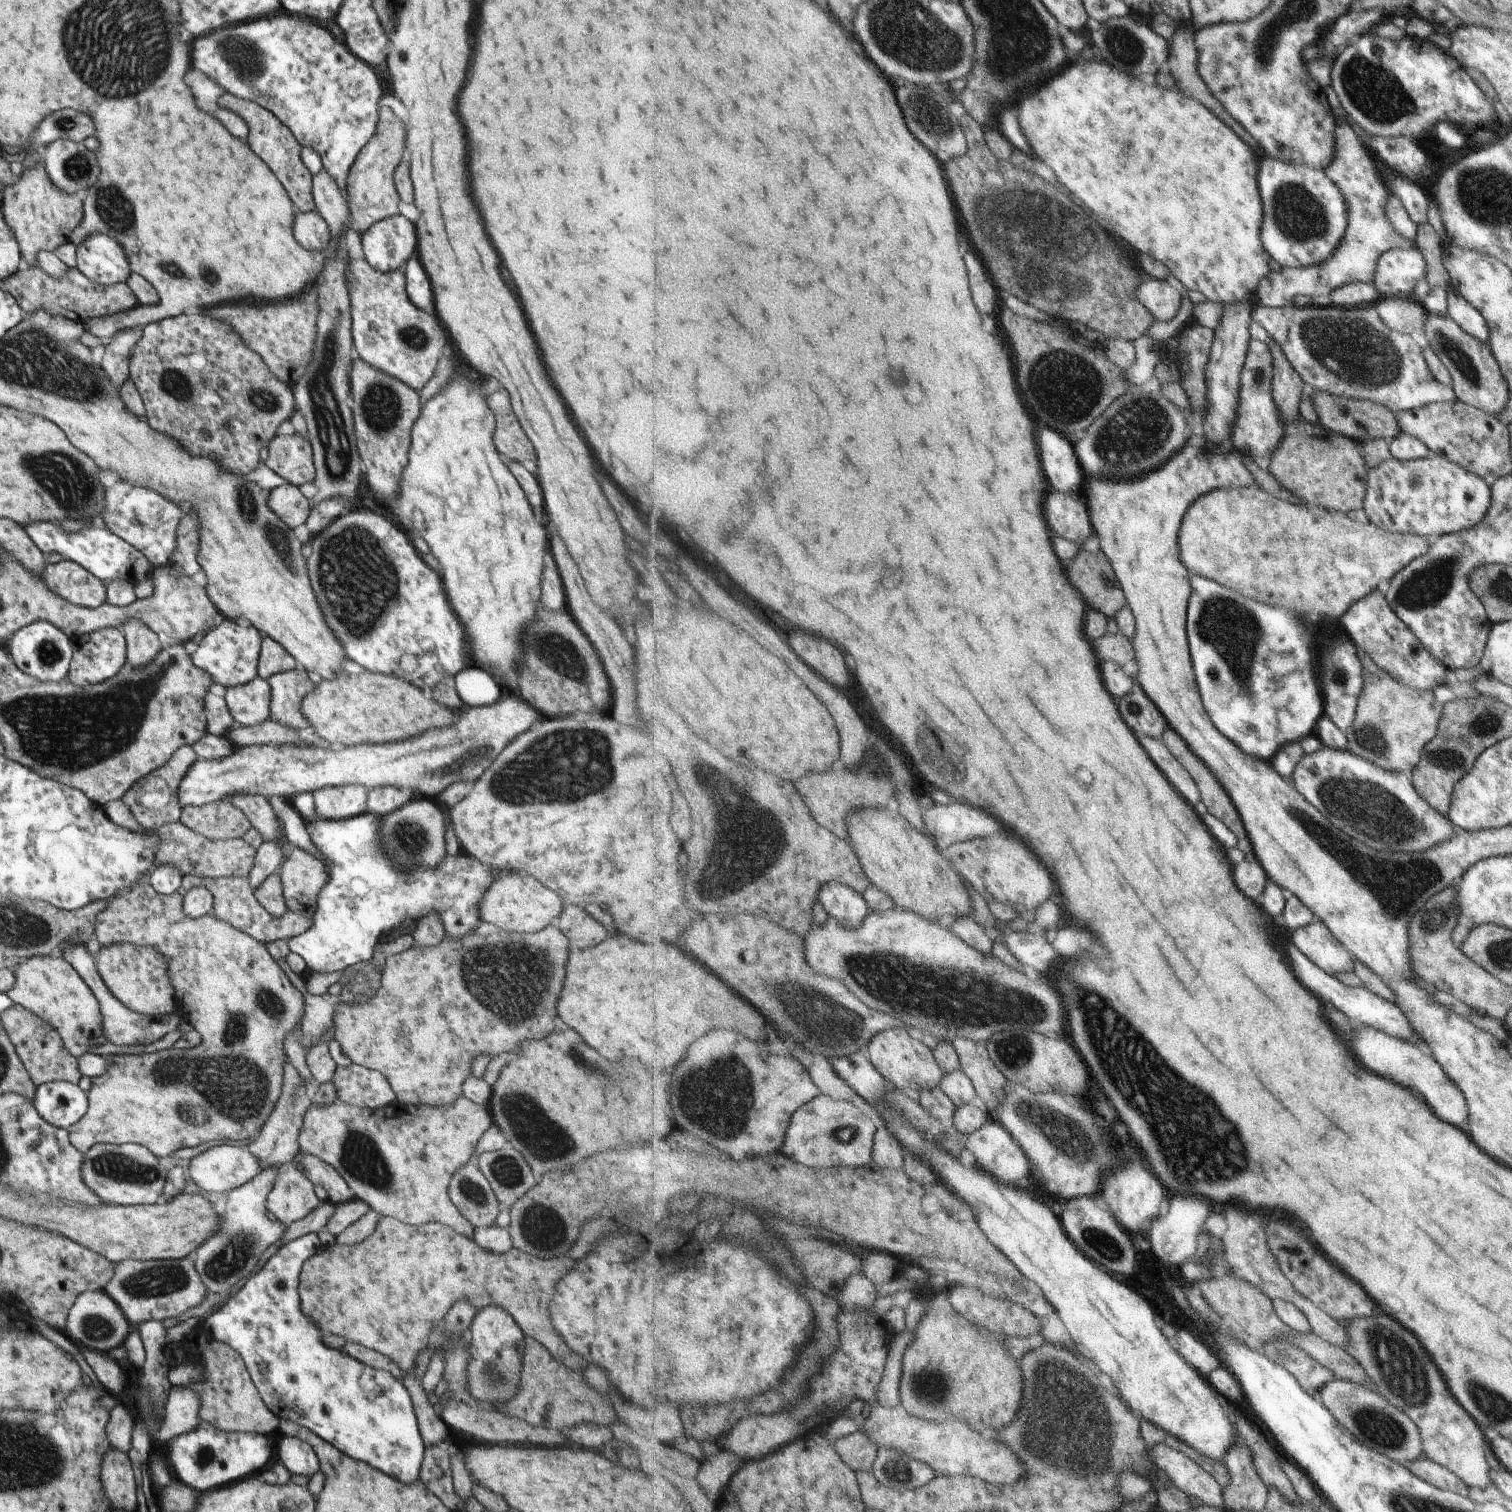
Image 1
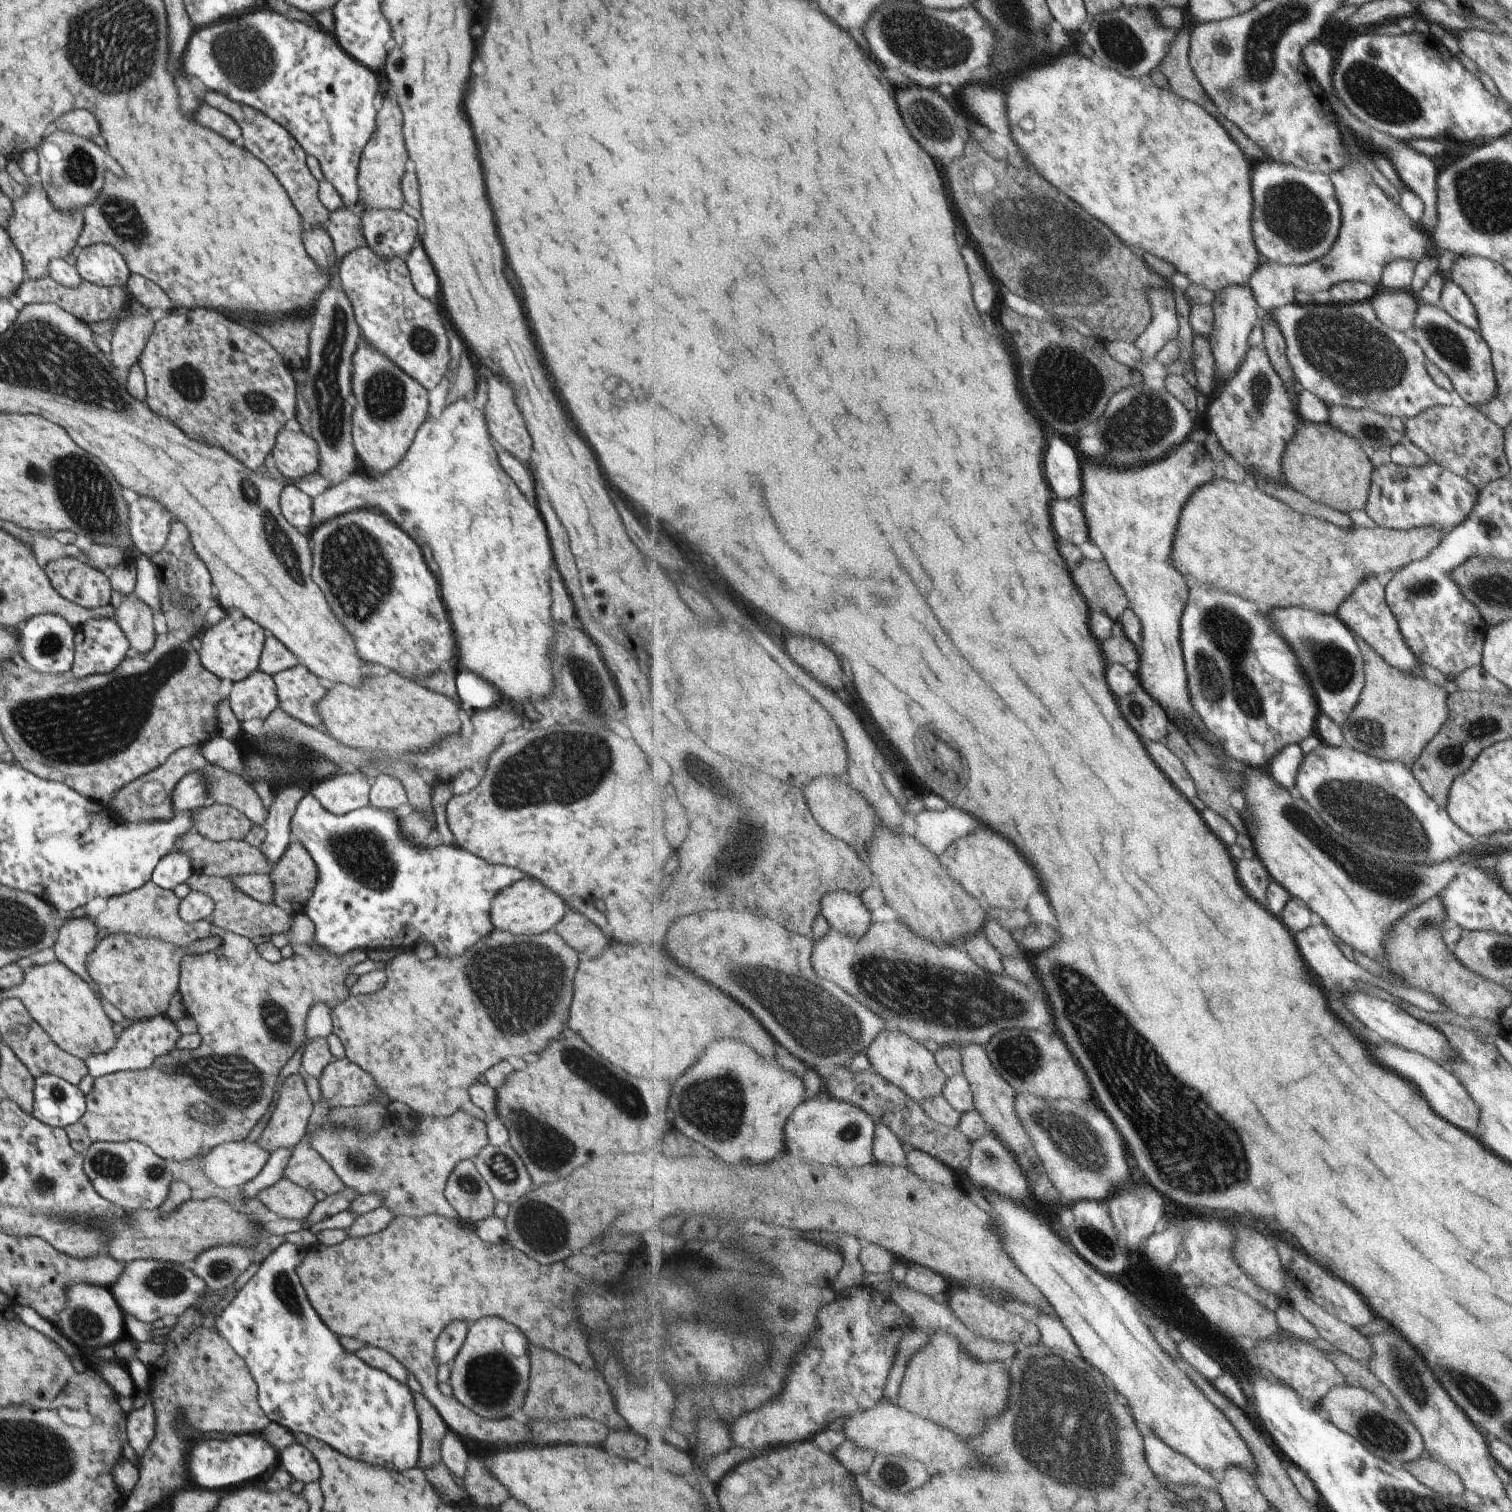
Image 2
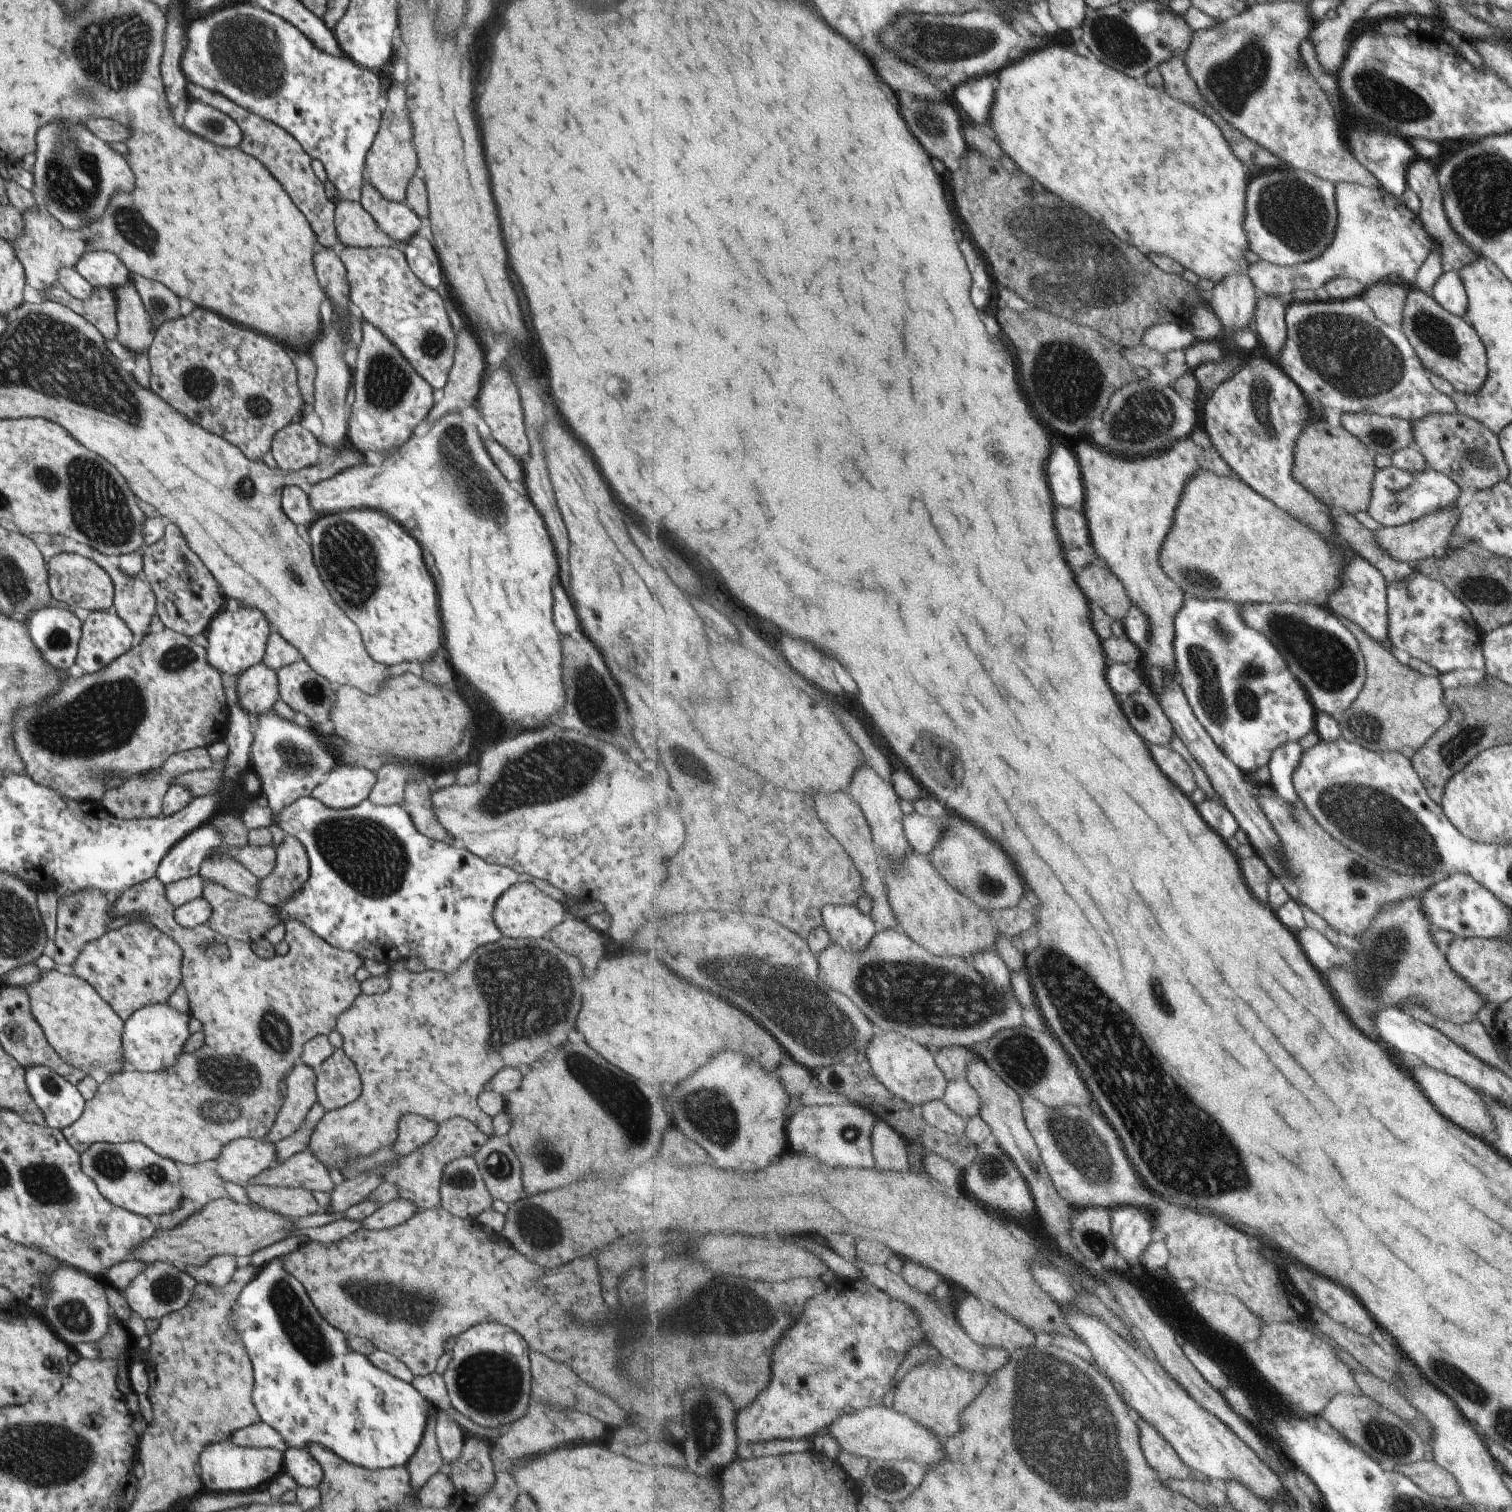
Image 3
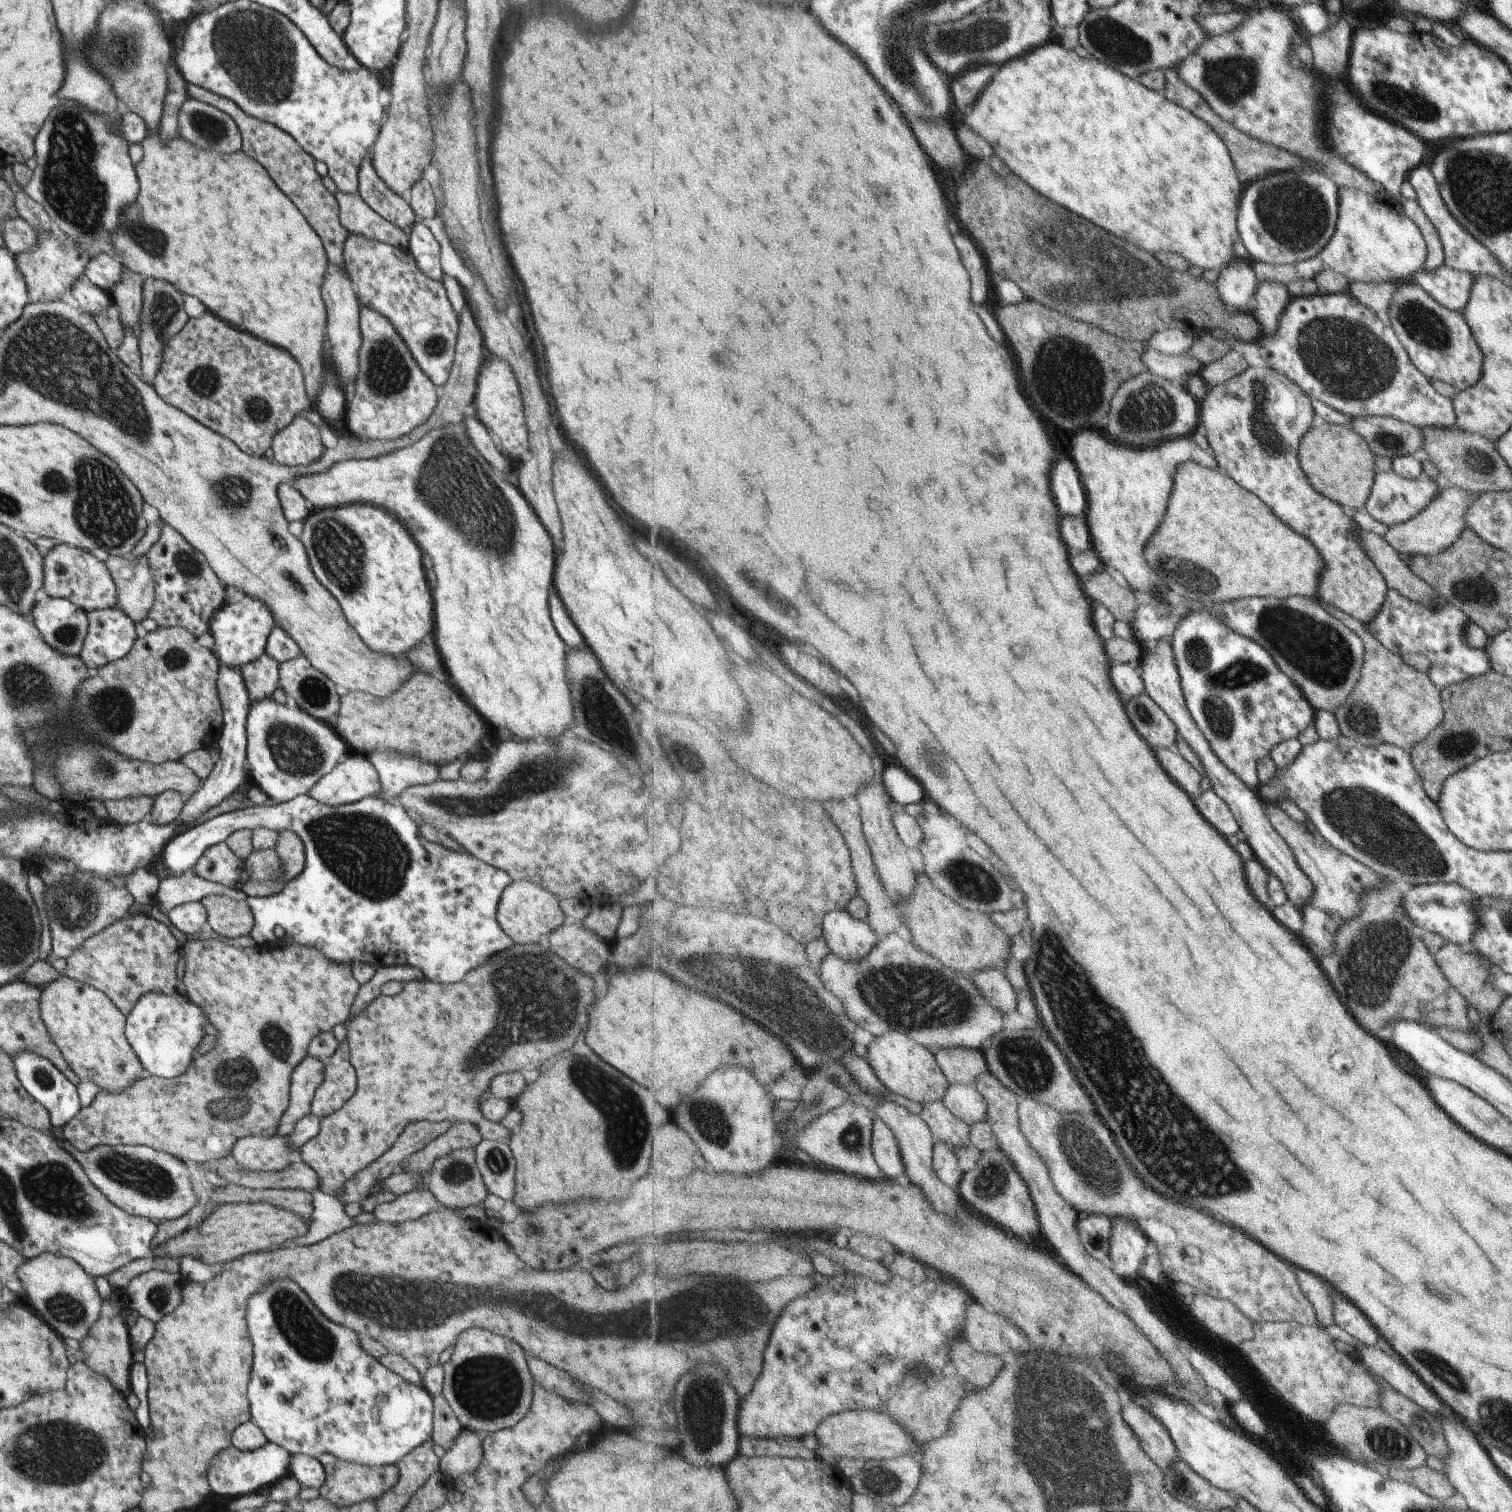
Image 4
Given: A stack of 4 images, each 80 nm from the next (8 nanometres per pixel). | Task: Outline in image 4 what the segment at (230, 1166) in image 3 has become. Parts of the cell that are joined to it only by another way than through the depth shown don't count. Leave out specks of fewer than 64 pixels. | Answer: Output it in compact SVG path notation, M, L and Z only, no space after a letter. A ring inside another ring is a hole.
M244 1136L233 1143L229 1155L235 1164L250 1171L282 1171L299 1156L288 1145L286 1136Z

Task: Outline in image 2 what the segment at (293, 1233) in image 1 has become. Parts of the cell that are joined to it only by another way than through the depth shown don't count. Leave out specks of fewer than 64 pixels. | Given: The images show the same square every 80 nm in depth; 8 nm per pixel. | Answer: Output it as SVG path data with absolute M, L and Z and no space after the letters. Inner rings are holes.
M343 1185L336 1193L326 1195L322 1201L316 1201L311 1212L303 1218L304 1229L347 1209L357 1195L359 1194L355 1189Z

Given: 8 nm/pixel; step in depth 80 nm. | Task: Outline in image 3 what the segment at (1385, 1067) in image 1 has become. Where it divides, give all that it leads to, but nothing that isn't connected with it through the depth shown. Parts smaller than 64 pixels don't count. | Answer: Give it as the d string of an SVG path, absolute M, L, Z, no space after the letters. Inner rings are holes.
M1410 1061L1413 1066L1413 1076L1417 1078L1417 1082L1421 1082L1421 1090L1425 1090L1425 1094L1429 1094L1429 1098L1433 1098L1433 1106L1437 1106L1437 1110L1441 1110L1441 1114L1445 1114L1445 1118L1453 1118L1453 1122L1457 1122L1457 1126L1465 1126L1465 1130L1469 1130L1471 1134L1477 1136L1485 1136L1493 1132L1493 1120L1487 1114L1486 1104L1484 1100L1477 1094L1472 1087L1468 1087L1460 1079L1444 1072L1423 1065L1418 1061Z

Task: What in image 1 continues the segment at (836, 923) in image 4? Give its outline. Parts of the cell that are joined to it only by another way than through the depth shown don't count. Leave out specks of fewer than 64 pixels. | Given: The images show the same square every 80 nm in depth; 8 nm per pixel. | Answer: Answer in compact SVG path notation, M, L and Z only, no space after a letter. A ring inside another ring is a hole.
M827 882L821 888L819 898L828 914L837 919L841 926L851 930L859 928L866 916L871 914L861 890L856 891L843 883Z

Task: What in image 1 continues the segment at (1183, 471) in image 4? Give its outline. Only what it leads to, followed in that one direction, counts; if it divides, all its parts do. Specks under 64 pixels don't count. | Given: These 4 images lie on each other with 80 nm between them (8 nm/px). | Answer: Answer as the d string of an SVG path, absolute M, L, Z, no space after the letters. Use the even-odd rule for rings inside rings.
M1255 483L1250 487L1218 488L1197 498L1196 502L1185 513L1181 530L1179 530L1179 560L1185 562L1185 566L1191 572L1191 576L1199 575L1216 583L1219 582L1223 586L1229 586L1229 588L1245 594L1247 598L1257 600L1257 602L1271 604L1271 606L1283 606L1283 608L1291 608L1291 610L1297 610L1297 612L1313 612L1311 615L1325 616L1327 619L1339 619L1352 605L1353 601L1360 600L1361 597L1366 597L1366 594L1373 589L1379 589L1384 594L1389 588L1391 578L1399 573L1414 558L1427 553L1430 542L1431 539L1423 535L1399 534L1376 527L1371 523L1356 523L1346 513L1342 513L1341 511L1311 512L1305 507L1296 506L1295 504L1291 504L1291 502L1267 494L1265 490L1259 488L1259 484Z

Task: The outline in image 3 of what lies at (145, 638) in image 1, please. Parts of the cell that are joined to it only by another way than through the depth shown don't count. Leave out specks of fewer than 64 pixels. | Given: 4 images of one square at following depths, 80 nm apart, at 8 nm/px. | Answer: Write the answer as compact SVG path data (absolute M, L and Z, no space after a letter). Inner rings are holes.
M105 564L103 568L113 582L112 605L115 614L125 622L132 635L135 634L140 639L145 633L149 633L147 627L154 614L156 598L150 584L141 572L129 576L113 564Z

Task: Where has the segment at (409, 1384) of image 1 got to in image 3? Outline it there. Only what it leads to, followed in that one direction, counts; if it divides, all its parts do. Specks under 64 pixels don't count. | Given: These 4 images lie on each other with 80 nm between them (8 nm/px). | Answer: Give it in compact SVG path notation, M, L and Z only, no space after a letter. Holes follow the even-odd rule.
M430 1406L430 1415L422 1439L404 1464L413 1495L427 1482L428 1478L442 1470L440 1466L443 1460L434 1435L434 1422L434 1406Z

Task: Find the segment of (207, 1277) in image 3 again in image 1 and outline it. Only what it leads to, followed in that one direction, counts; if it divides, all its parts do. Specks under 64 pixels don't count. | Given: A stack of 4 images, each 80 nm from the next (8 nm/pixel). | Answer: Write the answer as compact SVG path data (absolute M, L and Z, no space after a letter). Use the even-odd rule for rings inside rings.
M277 1165L265 1167L245 1184L227 1192L225 1210L216 1220L218 1230L205 1239L192 1254L193 1266L207 1290L211 1292L228 1290L239 1280L247 1278L255 1270L267 1246L282 1238L287 1226L276 1220L270 1220L265 1210L266 1194L275 1182L277 1171Z

